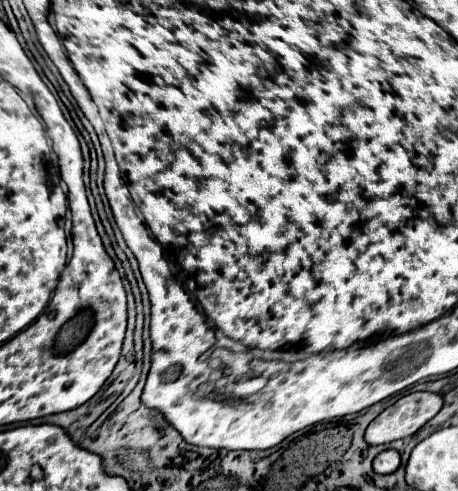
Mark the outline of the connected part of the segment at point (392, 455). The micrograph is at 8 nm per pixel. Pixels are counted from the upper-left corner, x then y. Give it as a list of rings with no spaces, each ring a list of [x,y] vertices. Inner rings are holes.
[[[388,449],[388,451],[382,451],[382,453],[374,459],[374,471],[380,473],[380,475],[390,475],[390,473],[394,473],[398,467],[400,467],[400,455],[398,455],[398,451]]]

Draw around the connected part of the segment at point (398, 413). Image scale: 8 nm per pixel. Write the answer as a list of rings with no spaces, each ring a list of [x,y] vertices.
[[[428,391],[404,395],[368,425],[364,441],[368,441],[368,445],[386,445],[410,437],[440,409],[442,395]]]

